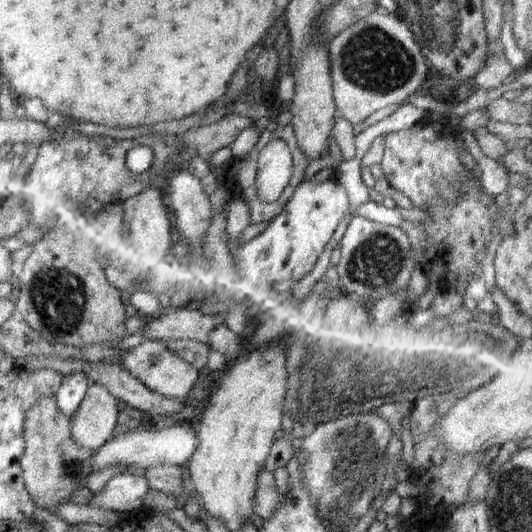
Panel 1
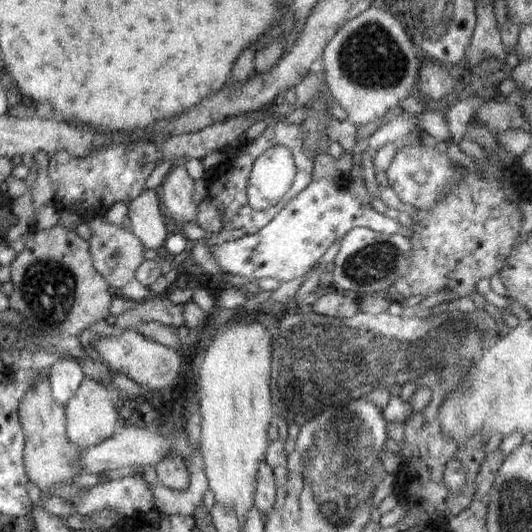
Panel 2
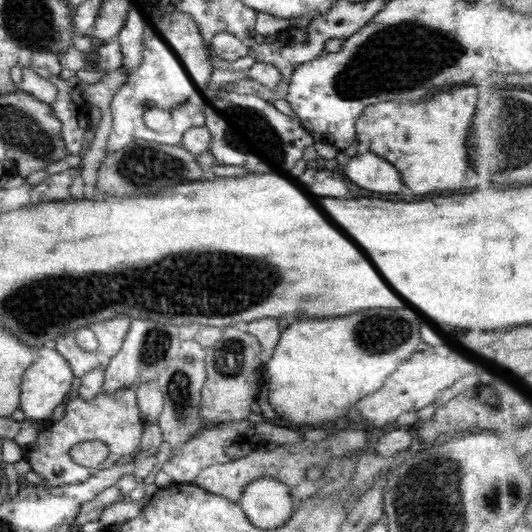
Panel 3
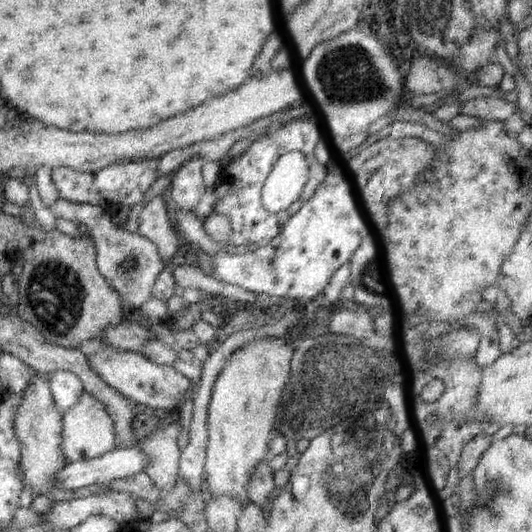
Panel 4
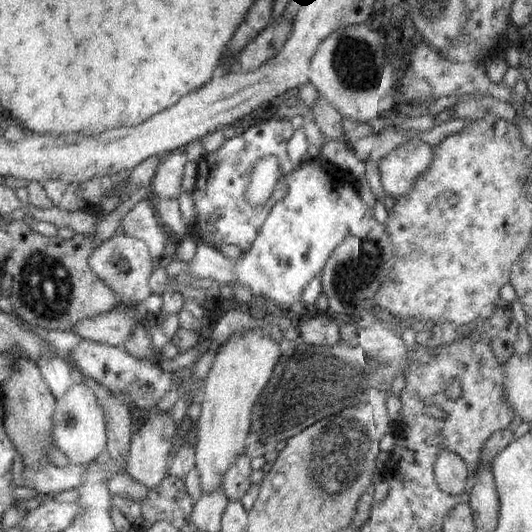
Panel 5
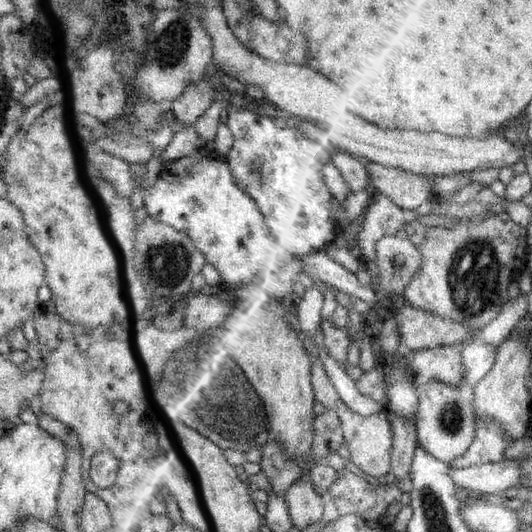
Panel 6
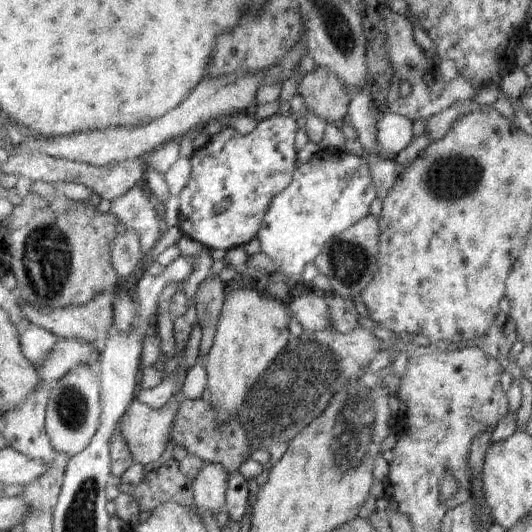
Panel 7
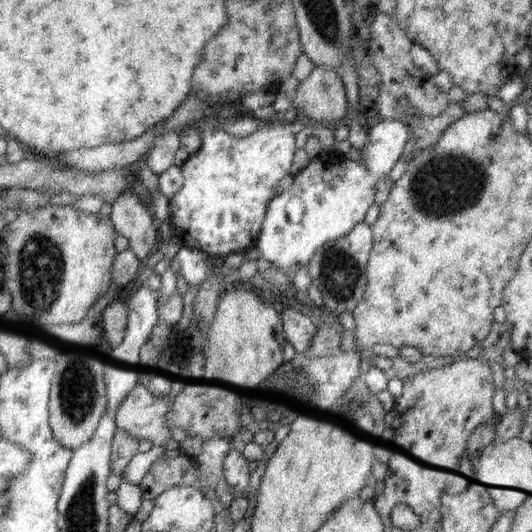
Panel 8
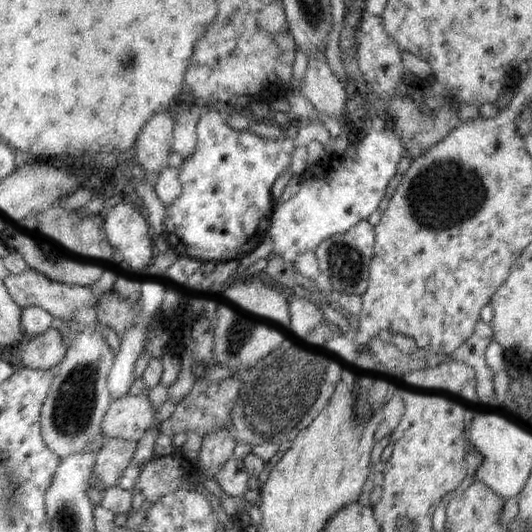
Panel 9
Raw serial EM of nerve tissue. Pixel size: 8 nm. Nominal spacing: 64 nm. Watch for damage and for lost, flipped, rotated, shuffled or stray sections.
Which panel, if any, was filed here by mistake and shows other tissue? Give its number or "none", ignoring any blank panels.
3

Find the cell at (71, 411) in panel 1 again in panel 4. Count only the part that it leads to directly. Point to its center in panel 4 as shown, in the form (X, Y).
(66, 390)

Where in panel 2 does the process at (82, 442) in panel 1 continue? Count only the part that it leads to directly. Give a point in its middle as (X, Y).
(92, 415)

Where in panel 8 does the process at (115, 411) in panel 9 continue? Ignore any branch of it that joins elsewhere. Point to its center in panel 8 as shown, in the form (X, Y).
(142, 415)

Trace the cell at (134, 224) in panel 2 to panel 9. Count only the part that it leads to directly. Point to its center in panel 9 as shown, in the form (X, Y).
(126, 230)

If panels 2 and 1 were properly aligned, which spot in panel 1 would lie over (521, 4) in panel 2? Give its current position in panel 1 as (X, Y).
(529, 15)

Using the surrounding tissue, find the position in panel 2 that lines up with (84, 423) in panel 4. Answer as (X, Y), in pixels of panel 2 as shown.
(81, 407)

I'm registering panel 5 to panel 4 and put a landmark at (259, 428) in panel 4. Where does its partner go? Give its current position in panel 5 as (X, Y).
(244, 430)

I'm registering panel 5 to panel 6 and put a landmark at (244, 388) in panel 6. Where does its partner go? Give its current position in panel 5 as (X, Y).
(267, 389)

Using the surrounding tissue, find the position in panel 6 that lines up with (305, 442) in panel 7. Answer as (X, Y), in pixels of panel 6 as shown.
(208, 454)

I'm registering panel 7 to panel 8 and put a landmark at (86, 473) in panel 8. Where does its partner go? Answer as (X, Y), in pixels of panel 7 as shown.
(83, 484)

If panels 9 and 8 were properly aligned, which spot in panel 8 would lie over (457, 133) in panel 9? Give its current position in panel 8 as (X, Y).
(457, 123)

